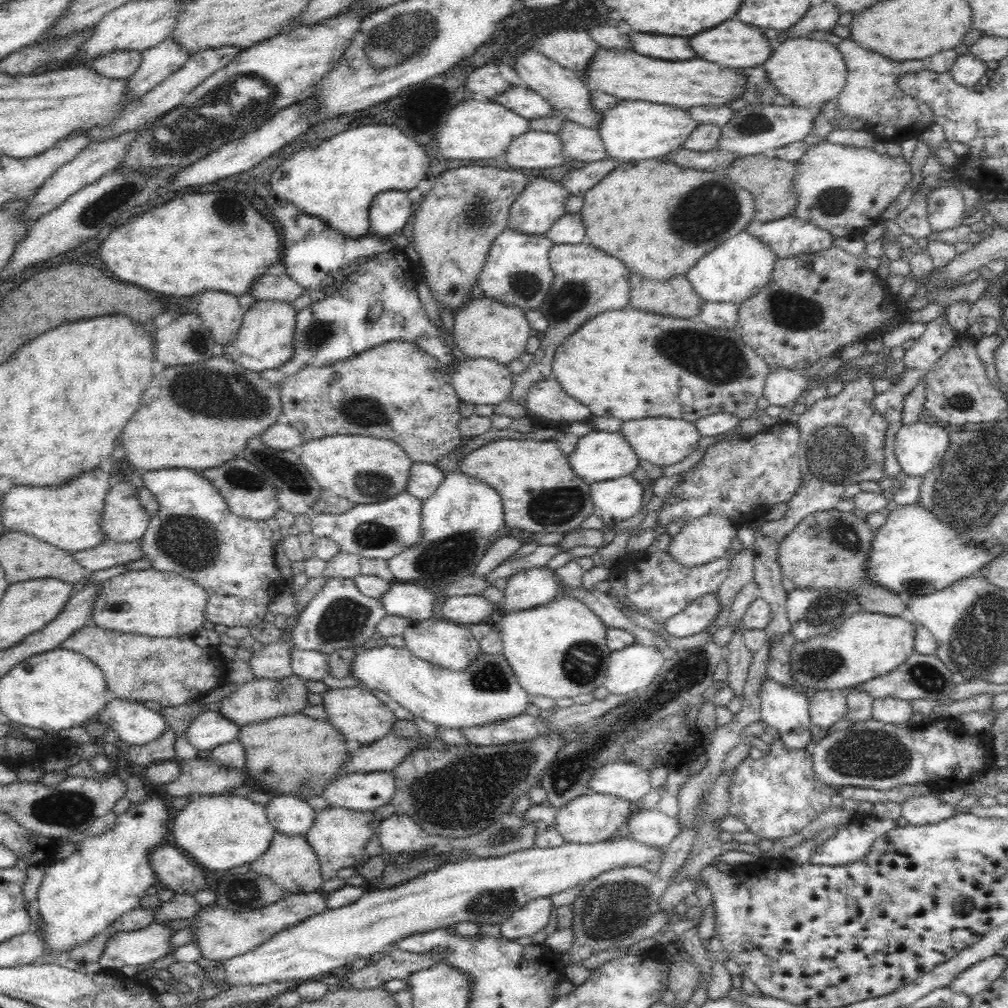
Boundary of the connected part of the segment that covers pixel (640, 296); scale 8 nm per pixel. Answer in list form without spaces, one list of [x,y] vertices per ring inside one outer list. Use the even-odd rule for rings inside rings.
[[[632,272],[629,278],[629,285],[629,306],[639,311],[670,314],[670,316],[678,316],[678,318],[692,318],[698,317],[705,303],[693,291],[693,287],[684,275],[672,276],[668,280],[647,280],[640,274]]]

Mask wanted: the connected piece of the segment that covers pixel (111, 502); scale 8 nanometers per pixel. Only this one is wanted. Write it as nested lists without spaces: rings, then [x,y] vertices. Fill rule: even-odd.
[[[120,480],[108,491],[99,522],[107,541],[132,542],[146,532],[151,516],[136,498],[136,489],[133,482]]]

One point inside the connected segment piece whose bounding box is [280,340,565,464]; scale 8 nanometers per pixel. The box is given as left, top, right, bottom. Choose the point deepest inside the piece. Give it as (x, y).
(396, 391)

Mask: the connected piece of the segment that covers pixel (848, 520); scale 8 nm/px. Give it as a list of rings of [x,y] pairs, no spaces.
[[[835,507],[825,511],[811,512],[810,515],[804,516],[803,520],[787,534],[787,537],[782,540],[778,547],[777,559],[781,566],[783,578],[789,578],[796,587],[804,589],[844,591],[849,596],[858,598],[862,611],[868,610],[870,613],[901,617],[907,609],[907,603],[900,600],[899,595],[895,592],[870,582],[867,579],[867,574],[865,574],[865,566],[868,562],[867,554],[871,549],[873,533],[867,522],[854,513],[843,512]]]

